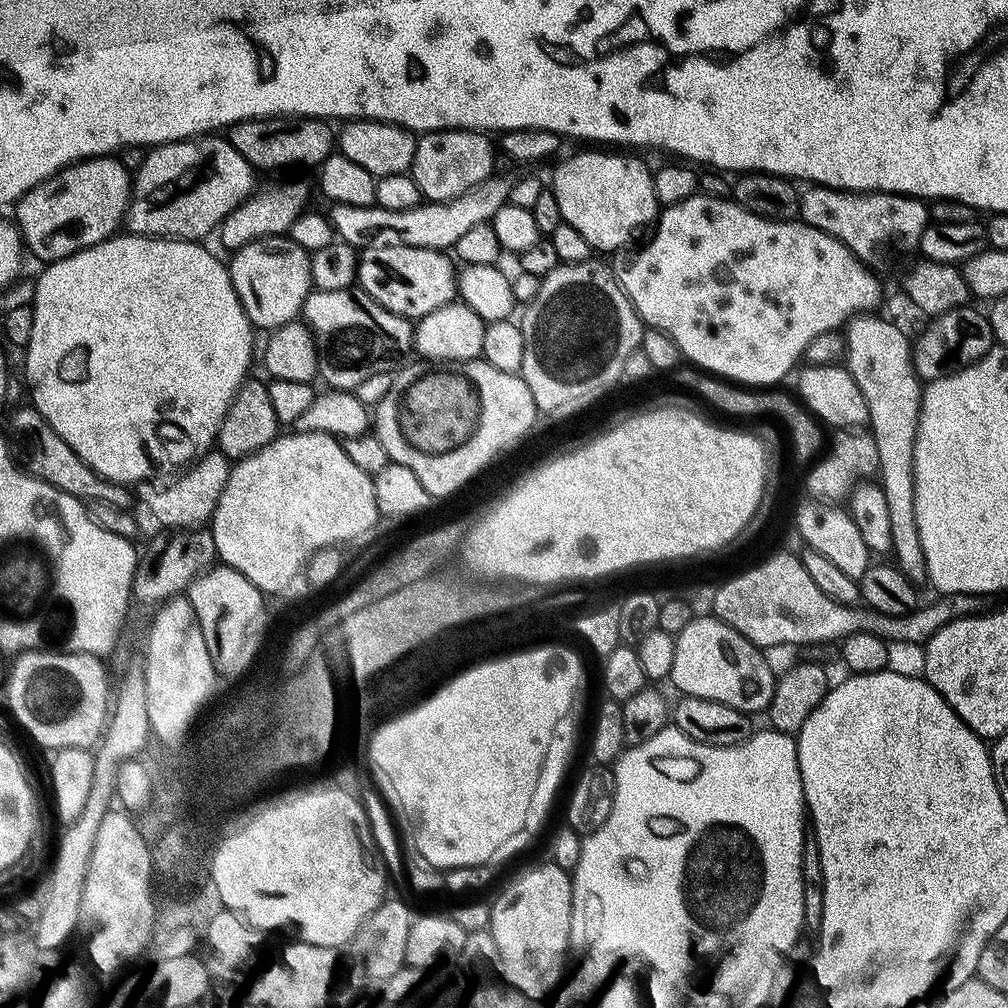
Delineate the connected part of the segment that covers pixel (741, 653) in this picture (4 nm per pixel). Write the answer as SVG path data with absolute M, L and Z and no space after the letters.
M712 614L697 615L682 631L675 633L675 638L670 684L677 688L677 693L722 702L734 706L739 712L763 712L769 707L777 677L767 665L763 651L738 630Z

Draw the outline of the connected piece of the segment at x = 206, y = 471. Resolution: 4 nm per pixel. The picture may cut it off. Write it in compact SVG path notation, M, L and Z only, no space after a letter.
M209 450L191 466L173 475L176 476L173 480L168 480L165 484L156 484L155 479L141 480L135 485L134 492L139 503L141 500L148 507L149 514L158 523L165 524L165 529L191 530L211 521L218 506L218 498L222 498L222 490L226 490L226 480L230 478L231 469L229 457L219 450Z

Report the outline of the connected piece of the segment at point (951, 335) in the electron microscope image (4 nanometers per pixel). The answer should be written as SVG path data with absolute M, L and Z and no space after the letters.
M971 306L950 309L949 312L933 315L924 333L914 340L912 365L921 381L937 380L943 376L954 374L982 358L994 347L992 327L987 315Z

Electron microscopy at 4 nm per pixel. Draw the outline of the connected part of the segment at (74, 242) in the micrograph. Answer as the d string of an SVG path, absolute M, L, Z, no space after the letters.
M115 155L92 156L89 160L80 160L58 170L53 176L31 188L14 205L14 220L23 236L27 251L31 255L33 252L38 259L44 260L43 262L51 262L70 258L76 252L101 244L103 240L117 235L119 228L116 227L125 223L128 203L132 201L132 182L133 177L129 170L122 166L122 162Z

